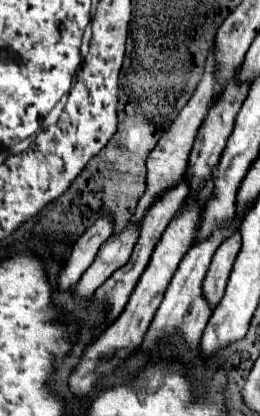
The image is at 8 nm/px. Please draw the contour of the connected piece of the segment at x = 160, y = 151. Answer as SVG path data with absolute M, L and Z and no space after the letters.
M209 53L209 61L207 61L207 69L205 69L205 77L201 79L201 85L195 89L193 97L189 99L189 103L181 109L179 117L173 121L173 125L169 127L167 133L161 135L157 147L149 153L147 157L147 189L143 193L143 197L139 199L137 203L137 209L135 213L131 215L131 221L137 225L141 225L143 217L145 217L145 211L153 205L153 201L157 201L165 191L173 189L181 179L183 179L183 173L185 173L185 165L187 165L187 157L189 157L189 149L193 147L193 141L197 137L197 129L201 127L207 111L209 111L209 105L211 105L211 97L213 97L213 91L215 91L215 61L213 61L213 53Z

